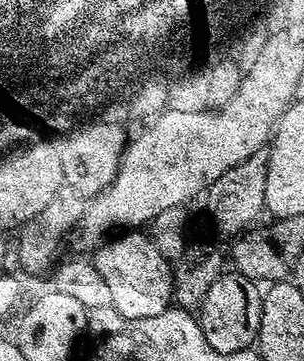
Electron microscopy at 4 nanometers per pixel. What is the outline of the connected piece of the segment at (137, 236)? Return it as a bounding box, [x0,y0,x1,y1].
[91,231,167,321]

